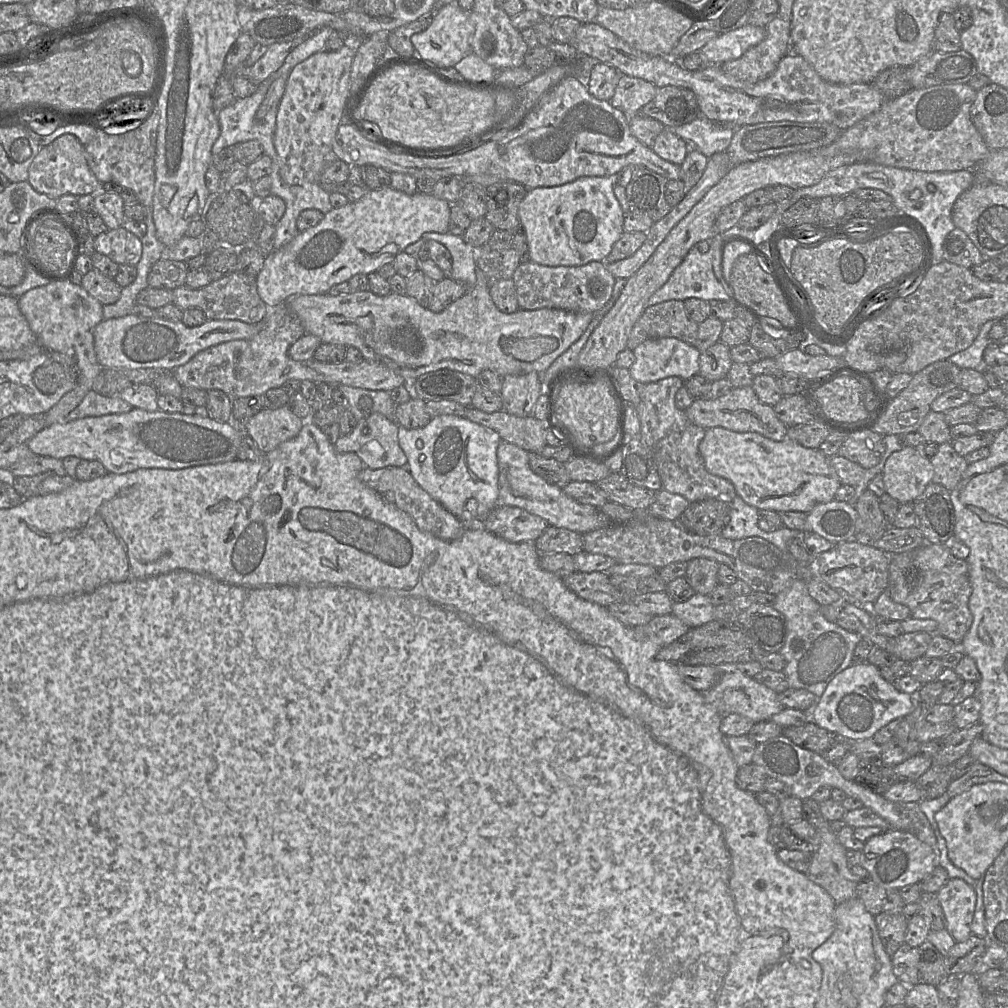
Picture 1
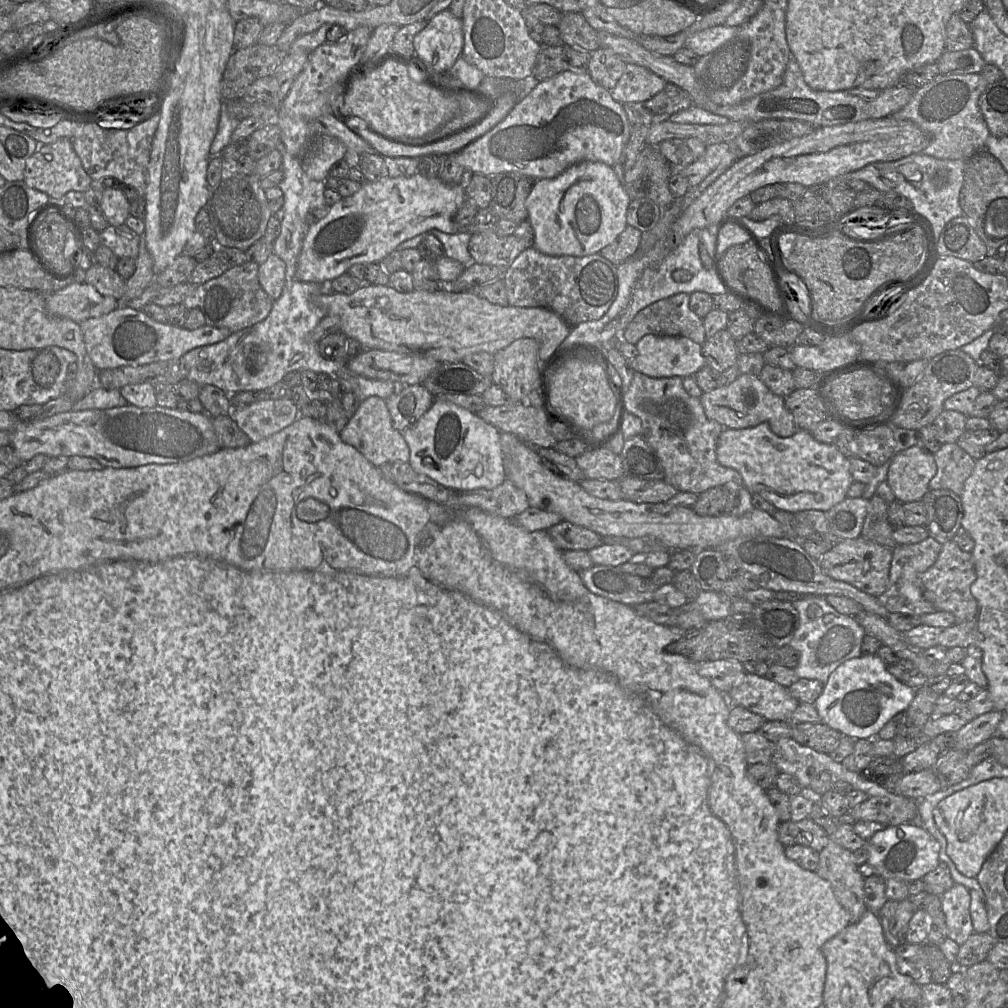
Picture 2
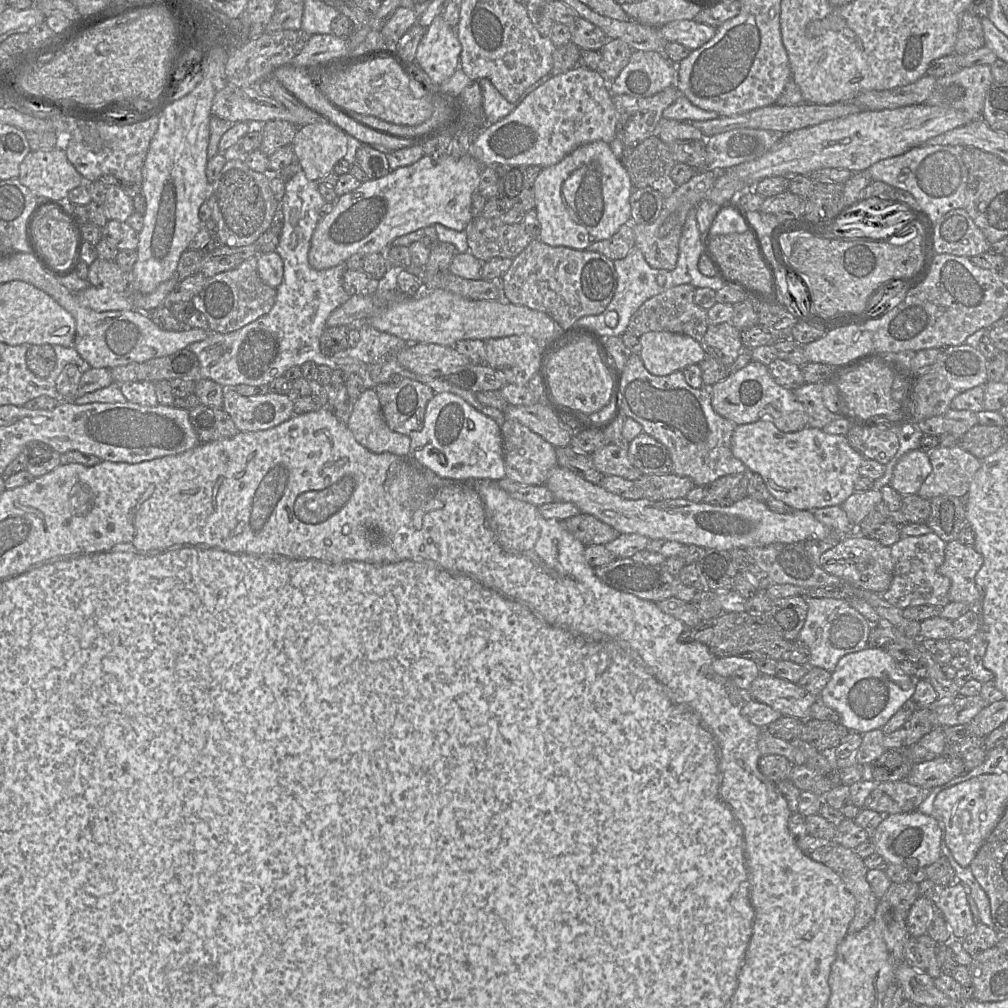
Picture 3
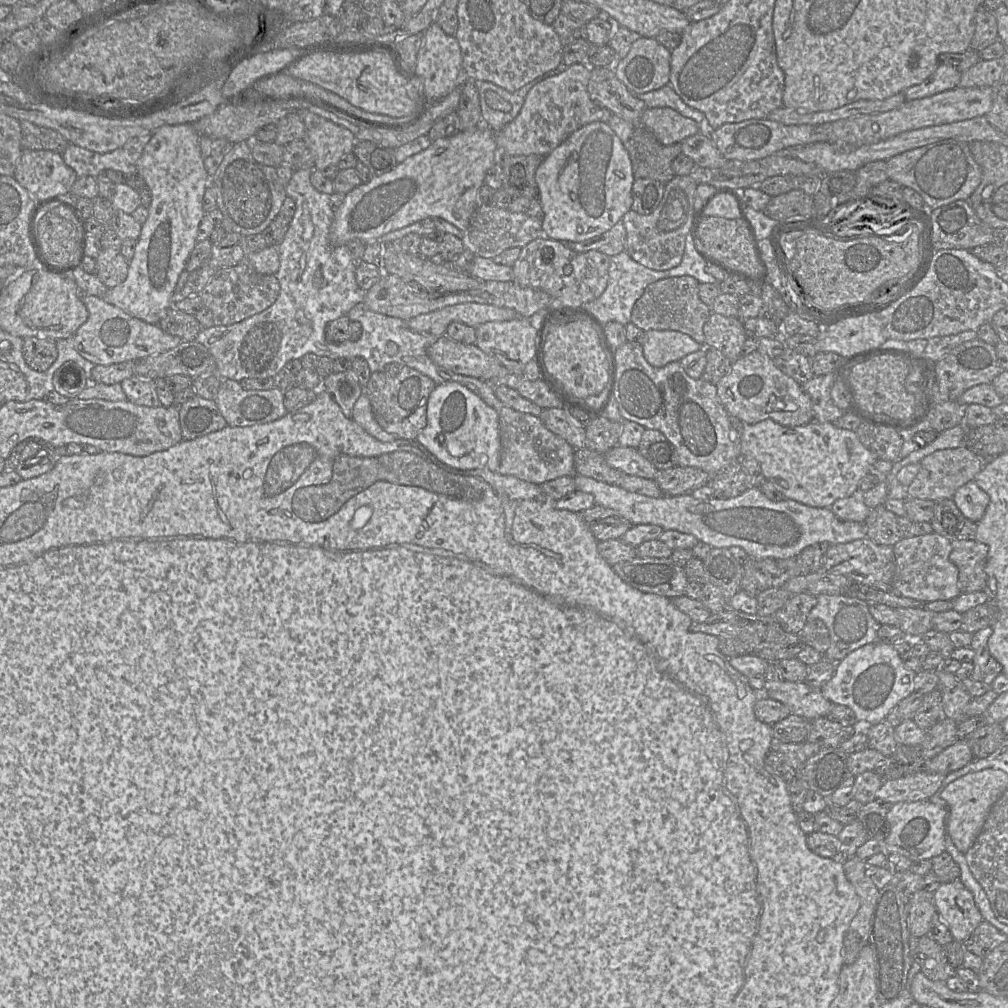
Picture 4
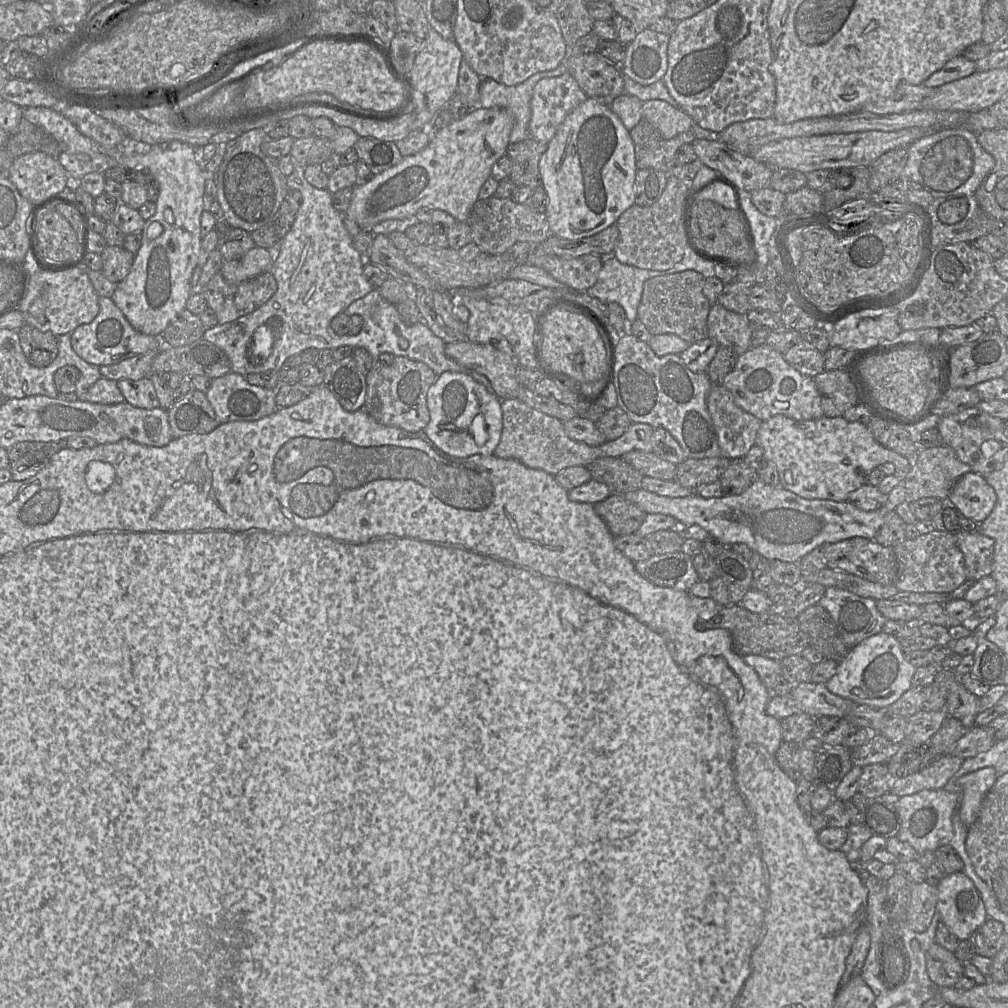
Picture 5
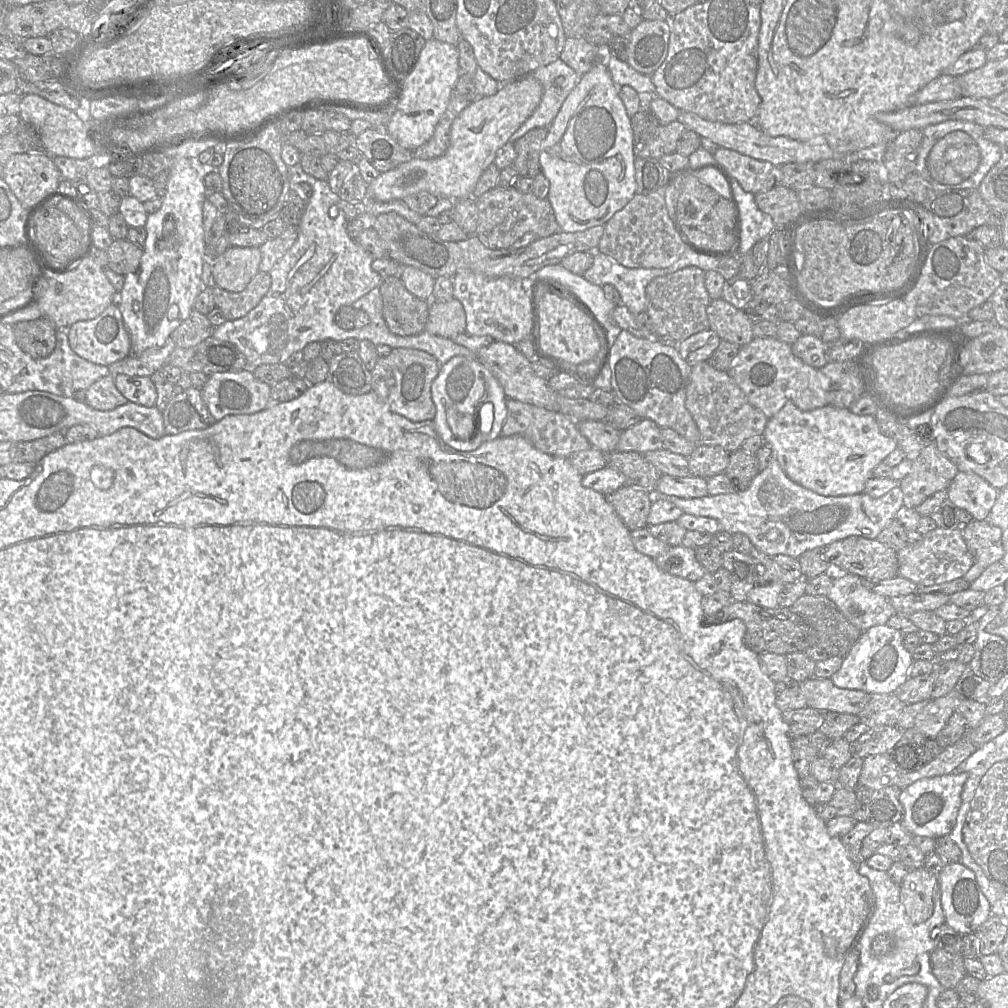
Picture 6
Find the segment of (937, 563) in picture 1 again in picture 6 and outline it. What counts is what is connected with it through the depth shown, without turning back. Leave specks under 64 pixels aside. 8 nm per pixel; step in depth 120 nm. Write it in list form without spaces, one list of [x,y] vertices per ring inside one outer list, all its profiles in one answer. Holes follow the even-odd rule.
[[[973,520],[962,532],[974,562],[987,568],[1003,559],[1002,530],[999,527],[988,520]]]

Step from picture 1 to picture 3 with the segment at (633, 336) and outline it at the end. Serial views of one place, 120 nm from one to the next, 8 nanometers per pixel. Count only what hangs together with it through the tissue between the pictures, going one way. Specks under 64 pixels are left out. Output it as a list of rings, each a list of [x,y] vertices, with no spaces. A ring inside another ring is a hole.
[[[681,284],[649,298],[630,317],[626,332],[637,338],[652,331],[679,333],[701,343],[709,323],[707,310],[694,302],[695,290],[696,288],[690,284]]]

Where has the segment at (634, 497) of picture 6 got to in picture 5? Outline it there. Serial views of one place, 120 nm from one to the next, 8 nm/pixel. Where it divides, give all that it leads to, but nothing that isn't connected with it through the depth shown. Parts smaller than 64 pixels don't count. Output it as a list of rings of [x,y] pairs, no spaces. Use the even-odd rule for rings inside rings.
[[[612,493],[593,507],[613,537],[635,533],[647,515],[622,493]]]

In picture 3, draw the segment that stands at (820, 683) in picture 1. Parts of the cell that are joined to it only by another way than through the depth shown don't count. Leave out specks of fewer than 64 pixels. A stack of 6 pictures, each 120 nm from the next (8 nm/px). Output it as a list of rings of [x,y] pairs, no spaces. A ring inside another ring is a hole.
[[[807,598],[807,603],[807,617],[798,641],[805,643],[810,650],[809,667],[823,668],[832,673],[841,657],[869,647],[869,634],[873,626],[852,607],[849,600]]]

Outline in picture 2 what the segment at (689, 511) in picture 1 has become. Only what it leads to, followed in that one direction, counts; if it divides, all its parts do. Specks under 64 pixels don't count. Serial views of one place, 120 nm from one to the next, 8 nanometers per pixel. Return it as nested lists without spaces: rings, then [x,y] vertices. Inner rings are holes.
[[[727,482],[698,495],[698,499],[691,507],[700,516],[722,516],[730,514],[738,505],[739,486],[734,482]]]

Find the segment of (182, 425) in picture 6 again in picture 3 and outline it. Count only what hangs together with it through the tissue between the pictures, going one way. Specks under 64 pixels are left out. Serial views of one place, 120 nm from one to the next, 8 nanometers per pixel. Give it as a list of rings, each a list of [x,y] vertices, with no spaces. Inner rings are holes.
[[[200,403],[188,411],[200,443],[229,439],[239,433],[229,414],[222,408],[208,407]]]

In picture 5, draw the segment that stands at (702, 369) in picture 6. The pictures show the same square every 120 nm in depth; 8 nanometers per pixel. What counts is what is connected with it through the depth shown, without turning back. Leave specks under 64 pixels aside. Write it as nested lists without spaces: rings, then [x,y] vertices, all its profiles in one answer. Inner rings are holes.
[[[722,384],[712,385],[706,402],[722,457],[744,458],[756,442],[762,421],[737,406]]]

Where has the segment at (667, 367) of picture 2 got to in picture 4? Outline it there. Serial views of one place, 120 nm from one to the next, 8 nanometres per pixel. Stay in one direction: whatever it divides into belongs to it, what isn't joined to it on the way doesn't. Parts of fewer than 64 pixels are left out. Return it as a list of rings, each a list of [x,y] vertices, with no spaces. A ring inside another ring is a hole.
[[[649,330],[642,344],[643,355],[653,367],[663,367],[680,361],[686,355],[701,348],[689,335],[674,330]]]

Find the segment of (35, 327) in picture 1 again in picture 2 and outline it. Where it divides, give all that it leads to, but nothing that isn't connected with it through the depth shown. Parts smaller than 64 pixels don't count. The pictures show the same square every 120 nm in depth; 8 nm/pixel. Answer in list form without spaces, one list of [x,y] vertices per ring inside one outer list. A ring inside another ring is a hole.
[[[73,282],[66,287],[45,295],[45,306],[49,314],[70,319],[78,324],[97,318],[118,308],[118,300],[103,295],[87,283]]]

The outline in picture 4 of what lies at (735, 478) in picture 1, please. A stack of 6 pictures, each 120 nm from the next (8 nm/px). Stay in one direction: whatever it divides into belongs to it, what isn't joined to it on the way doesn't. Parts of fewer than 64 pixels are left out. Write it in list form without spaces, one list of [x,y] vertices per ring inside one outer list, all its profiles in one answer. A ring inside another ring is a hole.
[[[772,419],[743,425],[741,456],[756,459],[766,480],[772,481],[786,499],[817,508],[830,508],[835,501],[848,498],[859,490],[859,483],[878,458],[865,447],[855,431],[842,429],[834,423],[811,421],[806,425],[787,427]]]

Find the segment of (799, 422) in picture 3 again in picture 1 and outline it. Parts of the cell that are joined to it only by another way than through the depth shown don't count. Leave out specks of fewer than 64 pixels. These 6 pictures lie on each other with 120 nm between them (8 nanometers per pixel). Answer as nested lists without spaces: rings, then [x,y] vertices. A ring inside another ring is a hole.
[[[752,386],[732,387],[716,399],[696,398],[685,410],[689,421],[704,429],[723,427],[735,432],[757,432],[775,441],[786,438],[788,427],[776,416],[773,406],[759,400]]]

